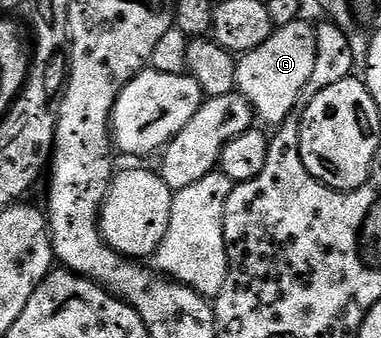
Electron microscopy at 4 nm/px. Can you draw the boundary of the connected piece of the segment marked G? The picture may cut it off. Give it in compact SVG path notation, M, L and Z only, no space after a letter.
M297 20L273 29L270 40L243 55L236 63L236 85L239 93L252 105L255 117L269 122L272 128L281 126L301 105L300 93L314 72L316 31L304 20Z

